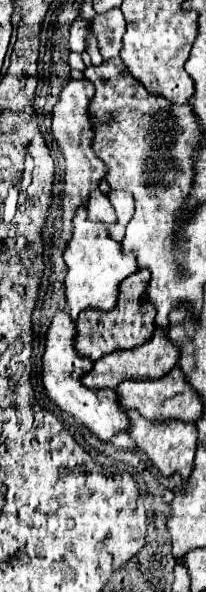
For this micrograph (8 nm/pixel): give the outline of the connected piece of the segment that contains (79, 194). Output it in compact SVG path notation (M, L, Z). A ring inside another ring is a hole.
M88 79L80 81L70 81L54 105L54 115L52 115L52 135L66 159L66 187L64 187L64 199L62 199L62 239L68 241L72 233L72 219L74 213L80 205L84 205L90 199L90 193L100 185L100 181L106 179L108 167L106 163L92 151L92 139L94 131L92 125L84 119L88 115L88 107L92 101L92 95L96 93L96 87Z

